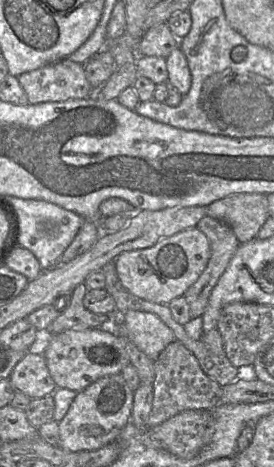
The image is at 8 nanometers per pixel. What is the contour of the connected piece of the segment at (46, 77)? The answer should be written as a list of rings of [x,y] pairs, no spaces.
[[[70,58],[25,72],[17,78],[30,104],[83,99],[92,89],[85,77],[84,64]]]

